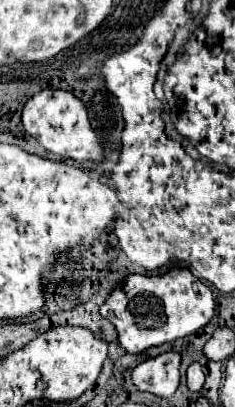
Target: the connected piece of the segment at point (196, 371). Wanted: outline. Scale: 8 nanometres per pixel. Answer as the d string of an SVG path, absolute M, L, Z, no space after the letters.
M192 363L186 371L186 381L188 381L188 389L190 391L200 391L204 385L204 373L202 373L202 365L200 363Z

